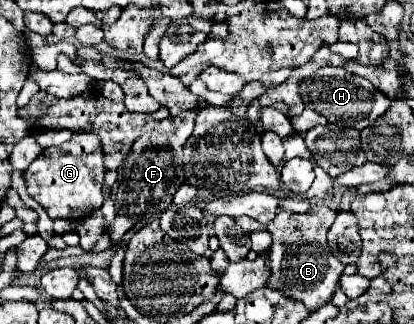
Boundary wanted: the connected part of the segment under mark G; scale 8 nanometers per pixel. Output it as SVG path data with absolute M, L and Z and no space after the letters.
M79 134L73 140L57 146L45 148L39 158L35 158L23 172L27 194L49 214L49 218L79 220L91 216L103 204L103 150L101 140L95 134Z

